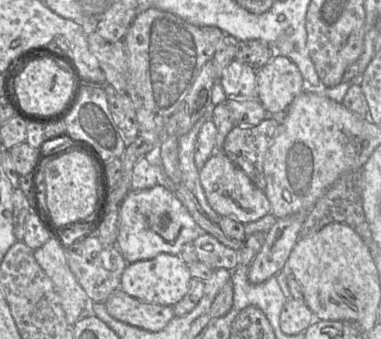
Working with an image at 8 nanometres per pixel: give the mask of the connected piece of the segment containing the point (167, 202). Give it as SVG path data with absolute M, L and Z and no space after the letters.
M157 184L150 189L130 191L119 206L116 246L127 263L152 259L159 253L179 255L186 243L201 232L187 208L169 189Z

